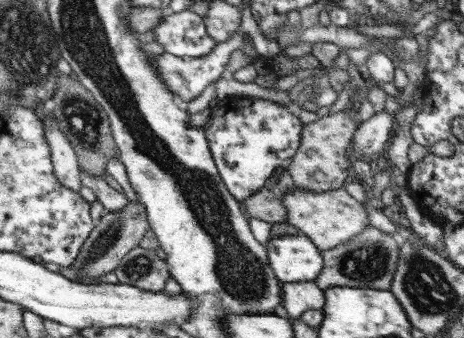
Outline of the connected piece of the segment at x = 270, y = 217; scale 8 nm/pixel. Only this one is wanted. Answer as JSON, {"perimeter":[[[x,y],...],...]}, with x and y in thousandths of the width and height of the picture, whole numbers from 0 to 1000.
{"perimeter":[[[569,553],[547,580],[522,601],[526,624],[539,645],[556,645],[578,660],[619,657],[621,627],[608,577],[591,559]]]}

